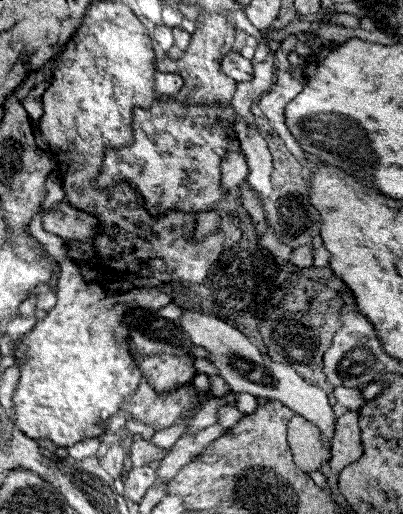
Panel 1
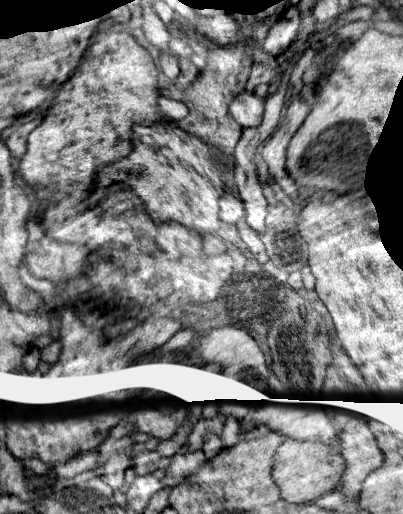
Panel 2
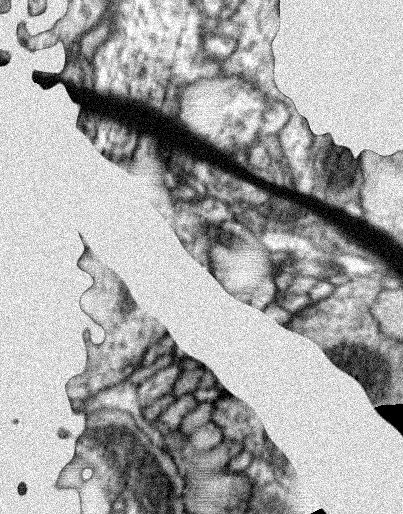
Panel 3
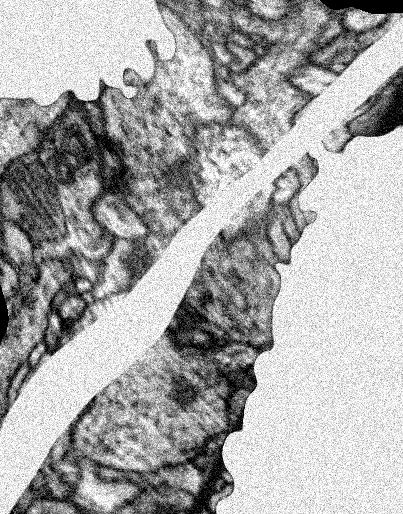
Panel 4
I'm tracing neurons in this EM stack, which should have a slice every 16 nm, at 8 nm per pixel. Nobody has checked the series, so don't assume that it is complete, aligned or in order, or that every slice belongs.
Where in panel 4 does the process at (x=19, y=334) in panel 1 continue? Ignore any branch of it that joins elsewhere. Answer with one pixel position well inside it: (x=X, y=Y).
(x=74, y=307)

